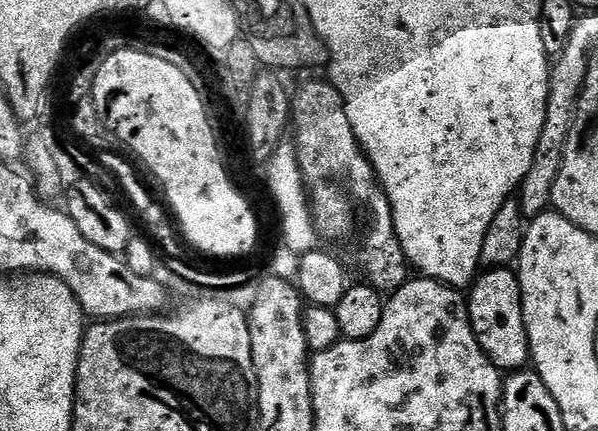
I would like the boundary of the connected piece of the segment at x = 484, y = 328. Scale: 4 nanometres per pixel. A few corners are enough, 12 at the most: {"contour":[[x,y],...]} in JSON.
{"contour":[[517,271],[468,292],[470,325],[503,373],[531,363]]}

